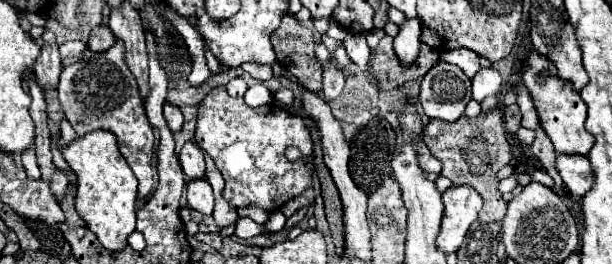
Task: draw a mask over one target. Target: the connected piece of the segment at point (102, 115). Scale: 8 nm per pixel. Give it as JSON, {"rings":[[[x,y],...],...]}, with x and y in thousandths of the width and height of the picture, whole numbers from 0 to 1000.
{"rings":[[[191,155],[181,186],[155,201],[149,223],[132,223],[109,246],[96,292],[96,383],[109,458],[119,473],[123,504],[136,519],[155,489],[175,489],[191,519],[194,572],[201,602],[217,640],[227,678],[224,754],[237,754],[250,716],[250,481],[237,443],[237,405],[227,367],[224,307],[204,246],[201,155]]]}

